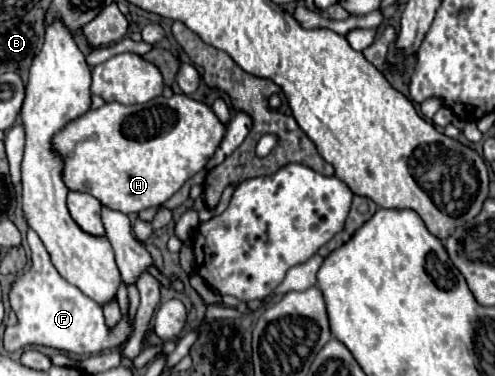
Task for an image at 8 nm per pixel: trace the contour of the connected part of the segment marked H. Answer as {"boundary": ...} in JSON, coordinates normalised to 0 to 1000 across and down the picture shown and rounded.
{"boundary":[[[349,250],[345,261],[321,255],[293,277],[253,282],[240,271],[224,271],[208,277],[196,293],[180,293],[176,303],[139,324],[107,367],[107,394],[131,426],[127,479],[139,505],[188,516],[204,543],[248,569],[265,569],[329,543],[386,468],[406,457],[422,420],[434,410],[442,378],[455,362],[455,346],[459,335],[434,309],[426,282],[418,282],[414,271],[398,271],[374,250]]]}

